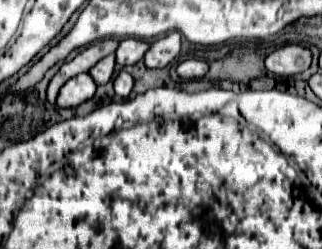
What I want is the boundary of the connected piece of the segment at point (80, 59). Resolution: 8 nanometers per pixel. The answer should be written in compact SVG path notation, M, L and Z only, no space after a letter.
M104 39L104 41L98 41L94 45L88 45L86 49L82 49L74 59L66 61L60 71L52 77L50 85L48 85L48 101L54 103L56 101L56 95L60 91L60 87L72 79L74 75L80 75L80 73L86 73L92 65L96 65L102 57L114 53L118 47L118 39Z

